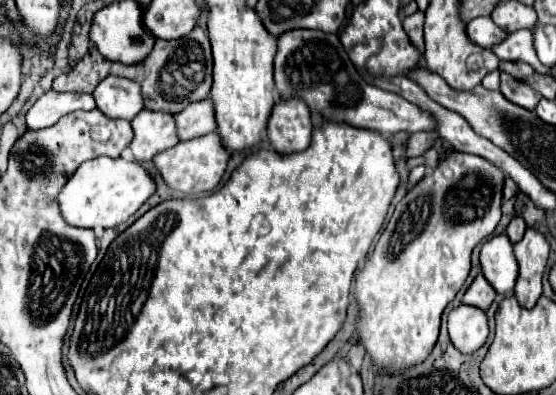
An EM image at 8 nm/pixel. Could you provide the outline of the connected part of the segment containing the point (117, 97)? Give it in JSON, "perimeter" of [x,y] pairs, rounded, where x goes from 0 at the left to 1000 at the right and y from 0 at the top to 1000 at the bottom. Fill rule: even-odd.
{"perimeter":[[[192,192],[167,233],[174,273],[196,299],[236,304],[257,278],[254,218],[239,203]]]}

